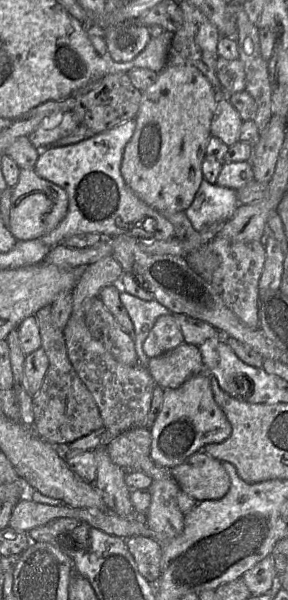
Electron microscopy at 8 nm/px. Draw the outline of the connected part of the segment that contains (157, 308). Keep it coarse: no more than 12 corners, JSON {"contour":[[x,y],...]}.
{"contour":[[118,285],[120,300],[134,325],[139,364],[148,369],[143,350],[156,320],[171,312],[156,299],[145,301]]}

